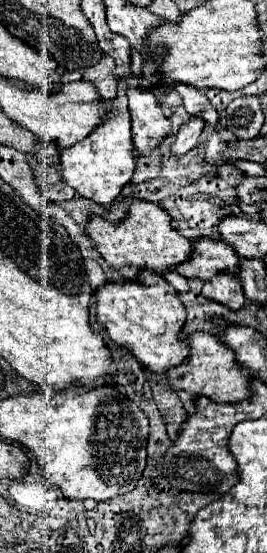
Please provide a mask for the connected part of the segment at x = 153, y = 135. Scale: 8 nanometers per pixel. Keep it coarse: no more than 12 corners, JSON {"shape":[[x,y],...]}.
{"shape":[[129,89],[133,143],[151,153],[171,133],[151,91]]}

